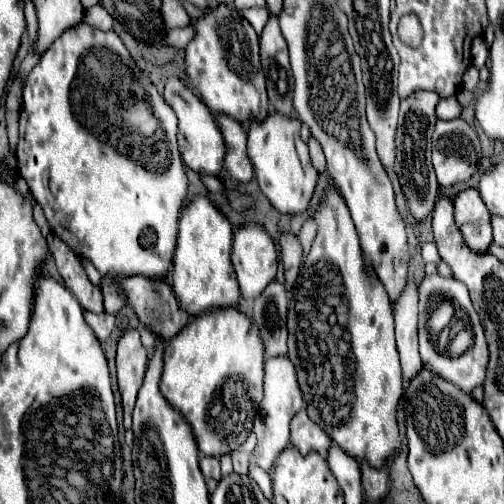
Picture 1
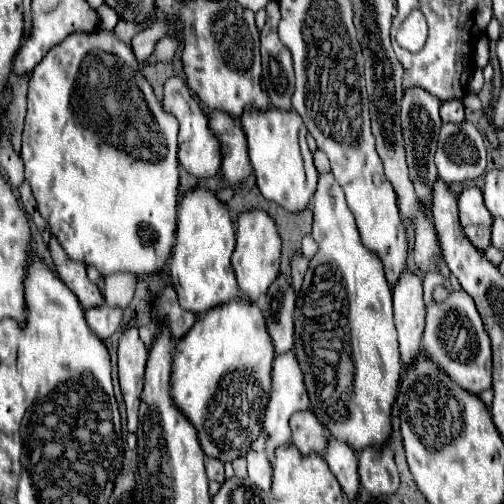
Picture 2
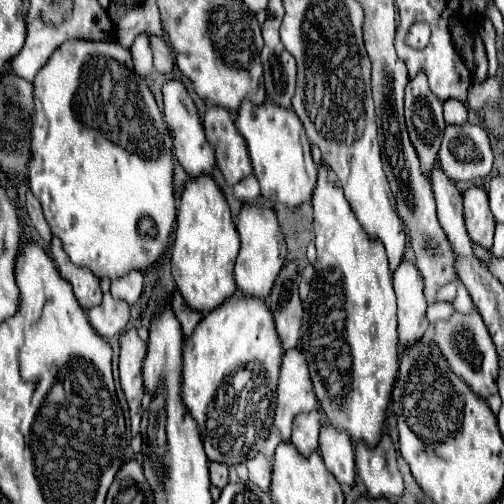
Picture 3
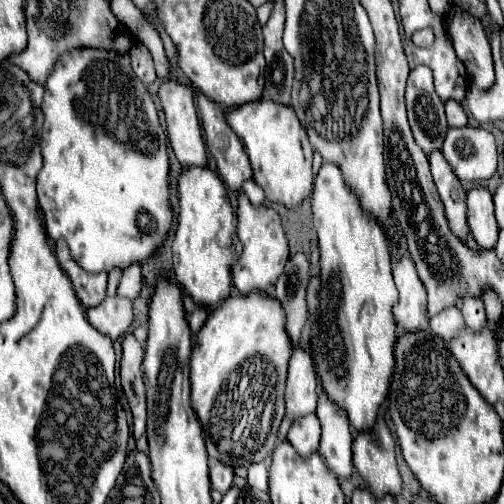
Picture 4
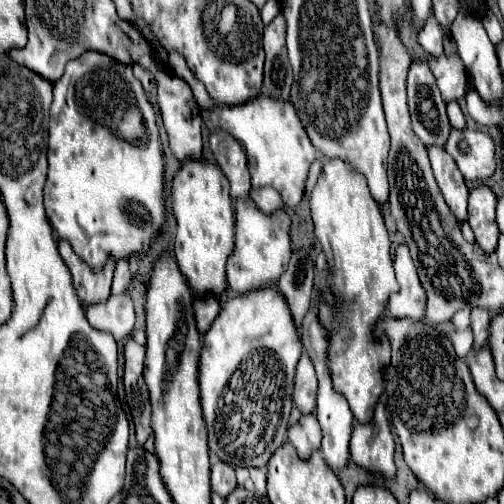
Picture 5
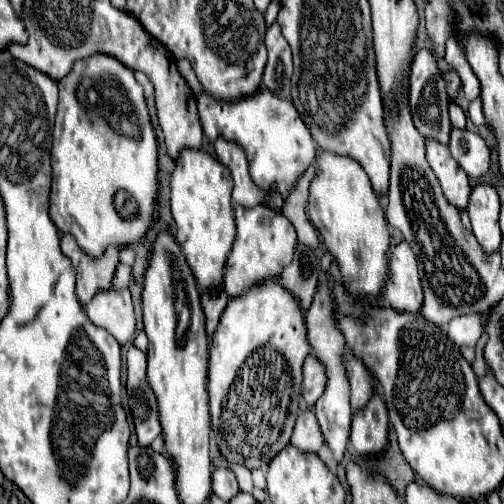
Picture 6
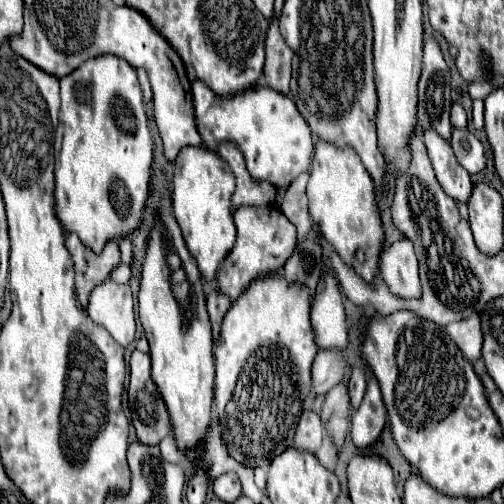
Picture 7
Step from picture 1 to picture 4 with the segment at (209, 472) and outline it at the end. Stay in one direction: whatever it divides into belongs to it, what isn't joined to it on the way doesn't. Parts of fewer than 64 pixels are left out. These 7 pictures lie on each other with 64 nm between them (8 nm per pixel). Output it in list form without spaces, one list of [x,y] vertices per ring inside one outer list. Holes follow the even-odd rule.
[[[220,462],[210,464],[210,482],[212,482],[212,488],[216,488],[218,492],[224,494],[232,486],[232,478],[234,478],[234,470],[230,466]]]

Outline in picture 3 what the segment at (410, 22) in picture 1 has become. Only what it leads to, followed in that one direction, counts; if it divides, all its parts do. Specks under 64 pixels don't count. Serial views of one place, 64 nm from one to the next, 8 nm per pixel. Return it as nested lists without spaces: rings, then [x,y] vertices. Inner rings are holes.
[[[415,22],[404,38],[404,42],[416,50],[424,48],[428,44],[428,40],[430,40],[430,27],[423,22]]]

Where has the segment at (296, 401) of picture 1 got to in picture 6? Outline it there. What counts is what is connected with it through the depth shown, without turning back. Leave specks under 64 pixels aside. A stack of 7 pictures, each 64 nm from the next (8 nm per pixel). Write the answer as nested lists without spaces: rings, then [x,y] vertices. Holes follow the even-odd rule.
[[[306,356],[306,360],[304,360],[304,380],[302,380],[302,388],[300,388],[302,400],[308,406],[314,406],[314,402],[322,396],[324,384],[326,384],[324,366],[314,356]]]

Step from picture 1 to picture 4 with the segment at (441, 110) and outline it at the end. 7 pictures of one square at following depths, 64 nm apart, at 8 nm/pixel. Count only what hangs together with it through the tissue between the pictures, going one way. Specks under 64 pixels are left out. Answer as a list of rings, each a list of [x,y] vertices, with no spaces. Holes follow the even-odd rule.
[[[446,100],[446,118],[448,118],[448,126],[462,128],[468,124],[468,116],[466,116],[462,104],[456,100]]]

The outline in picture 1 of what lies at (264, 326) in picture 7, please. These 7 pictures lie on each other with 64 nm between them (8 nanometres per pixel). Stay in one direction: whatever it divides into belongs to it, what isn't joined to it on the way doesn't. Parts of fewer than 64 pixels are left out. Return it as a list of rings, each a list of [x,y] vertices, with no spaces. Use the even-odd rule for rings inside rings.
[[[216,308],[212,312],[206,312],[204,316],[198,316],[198,318],[190,318],[190,322],[172,338],[164,344],[164,368],[162,368],[162,378],[160,378],[160,392],[164,394],[164,398],[180,412],[184,414],[184,418],[188,420],[192,432],[194,432],[194,438],[196,438],[196,444],[198,444],[198,450],[206,456],[222,456],[234,448],[238,448],[248,430],[246,430],[246,424],[252,422],[252,418],[256,416],[256,402],[262,400],[262,378],[264,378],[264,346],[260,344],[260,338],[256,336],[256,332],[252,332],[252,322],[248,320],[246,314],[242,314],[238,308]]]

